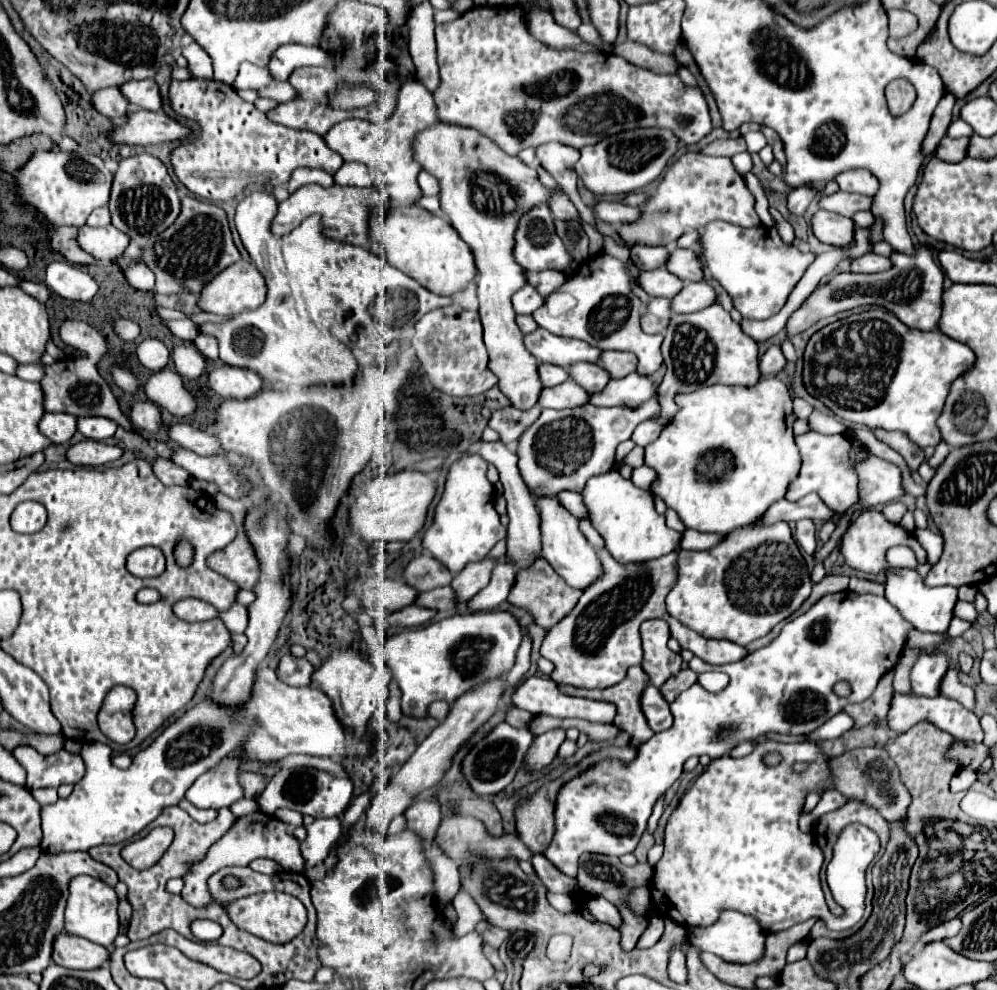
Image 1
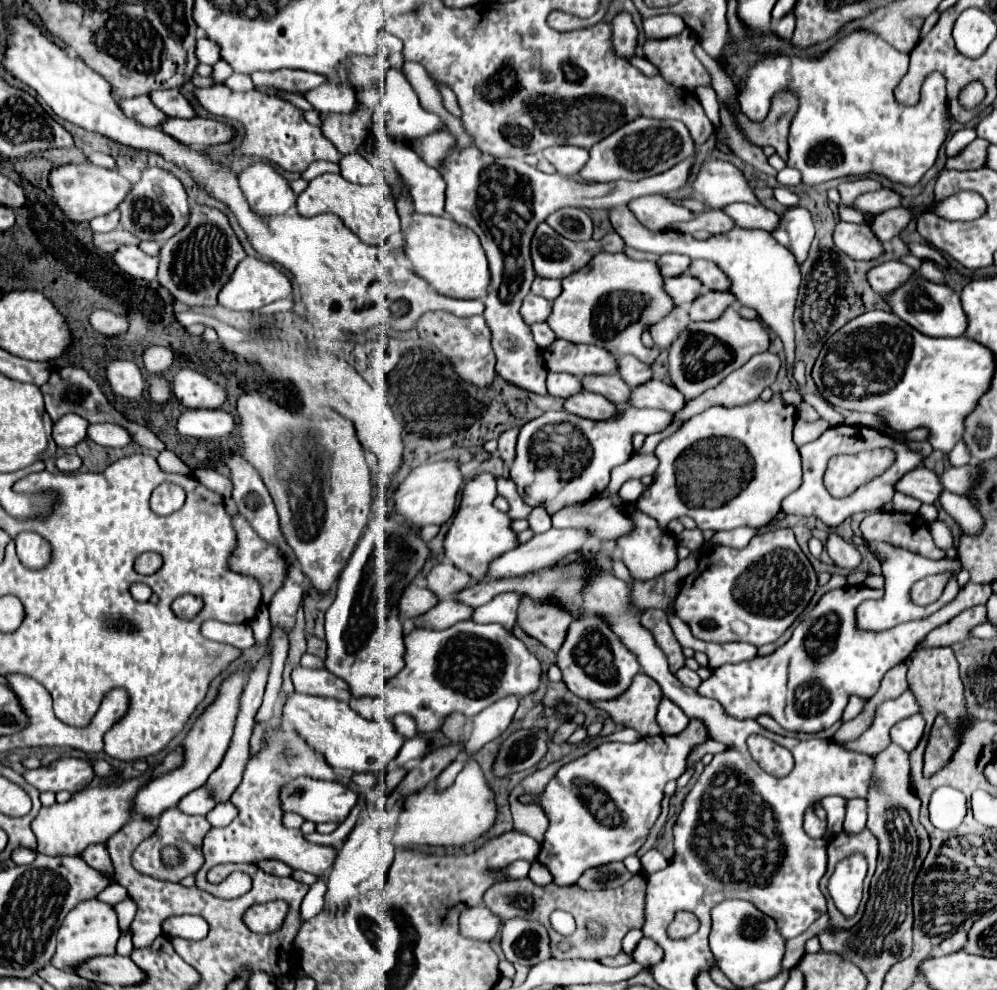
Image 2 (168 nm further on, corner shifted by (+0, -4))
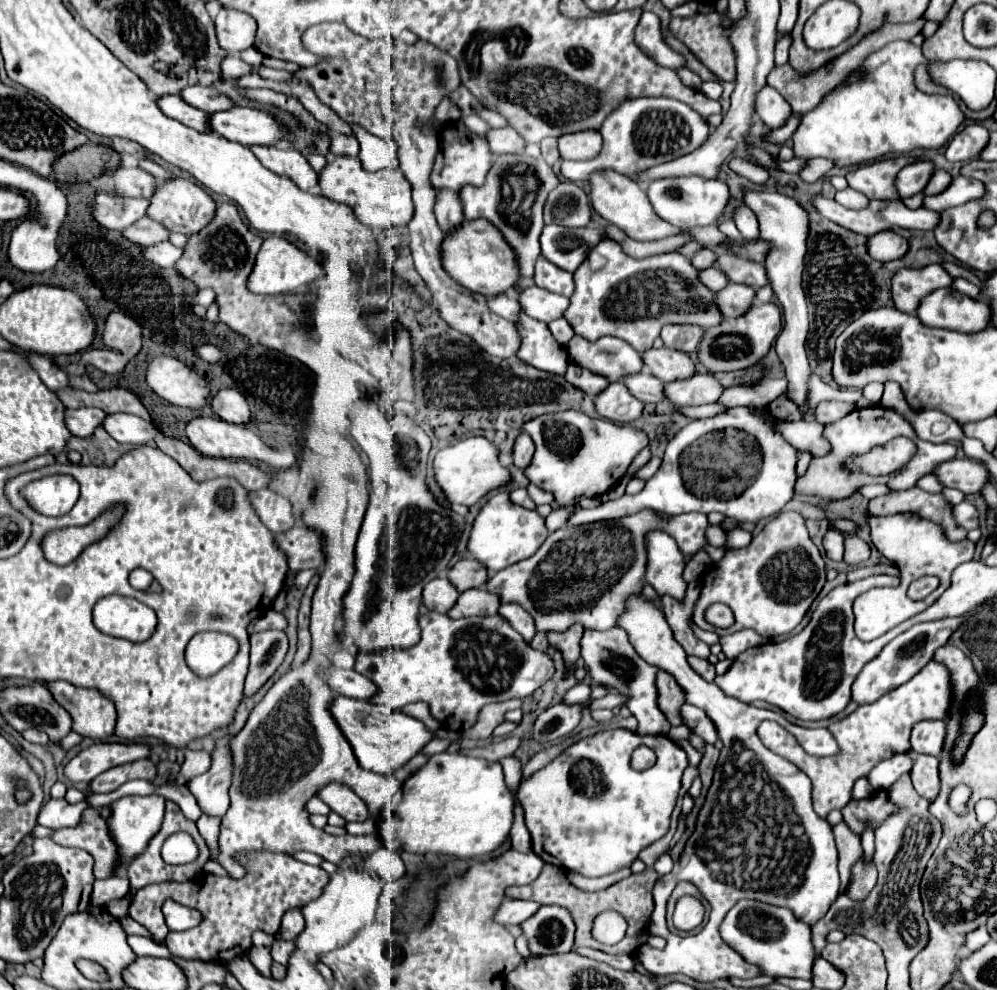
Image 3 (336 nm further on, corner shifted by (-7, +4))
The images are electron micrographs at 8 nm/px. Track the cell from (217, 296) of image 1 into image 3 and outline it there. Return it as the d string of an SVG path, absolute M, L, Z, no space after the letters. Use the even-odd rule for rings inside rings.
M266 238L264 244L260 246L260 252L256 256L252 274L248 278L248 290L252 294L262 294L262 296L274 296L274 294L286 294L286 292L296 292L306 288L310 282L314 282L318 276L322 276L326 270L322 264L318 264L314 258L306 256L302 250L298 250L294 244L290 244L284 238Z

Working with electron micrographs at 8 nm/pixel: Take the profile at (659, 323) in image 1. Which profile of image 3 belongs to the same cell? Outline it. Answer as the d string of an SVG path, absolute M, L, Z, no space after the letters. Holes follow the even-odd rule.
M666 324L662 328L660 338L664 340L666 348L674 348L674 350L692 354L694 344L698 344L698 340L702 338L702 332L704 330L696 324Z

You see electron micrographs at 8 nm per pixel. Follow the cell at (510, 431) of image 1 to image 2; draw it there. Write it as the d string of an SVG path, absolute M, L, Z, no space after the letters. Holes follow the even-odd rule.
M511 428L511 430L505 430L505 432L499 436L499 454L501 454L501 460L503 460L505 464L511 464L511 460L515 460L517 434L519 434L519 428Z

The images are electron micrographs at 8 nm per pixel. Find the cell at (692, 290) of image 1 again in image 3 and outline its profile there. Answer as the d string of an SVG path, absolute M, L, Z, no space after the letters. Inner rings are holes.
M726 284L726 288L722 288L716 294L716 304L718 310L726 316L726 318L738 318L742 316L742 312L746 312L746 308L752 304L754 300L754 288L744 286L744 284Z

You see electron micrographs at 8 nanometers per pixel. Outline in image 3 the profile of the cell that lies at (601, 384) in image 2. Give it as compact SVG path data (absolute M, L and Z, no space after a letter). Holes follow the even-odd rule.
M650 372L626 374L622 378L622 384L626 384L628 392L642 402L660 402L664 398L664 384Z

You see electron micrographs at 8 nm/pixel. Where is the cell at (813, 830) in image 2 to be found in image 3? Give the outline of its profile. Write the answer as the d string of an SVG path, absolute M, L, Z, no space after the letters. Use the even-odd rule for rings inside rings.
M930 660L910 682L906 682L906 684L898 686L896 690L884 694L880 700L876 700L872 704L858 706L844 720L838 720L838 722L828 726L828 730L834 734L834 738L840 746L840 754L834 756L834 758L808 756L790 732L786 732L780 724L774 724L774 722L768 722L768 720L758 726L758 738L762 740L762 744L768 750L772 750L774 754L796 764L798 768L802 768L810 776L814 812L820 818L826 818L830 810L834 810L834 808L840 810L850 802L850 788L852 788L854 780L866 776L868 770L878 760L890 758L892 754L902 754L902 752L910 750L910 742L908 742L910 728L918 720L926 720L926 718L944 720L948 706L950 706L950 676L948 676L948 670L942 664Z

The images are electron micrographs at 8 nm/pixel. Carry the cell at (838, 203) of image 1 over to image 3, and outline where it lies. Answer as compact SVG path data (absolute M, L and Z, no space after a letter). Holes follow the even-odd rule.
M916 162L916 164L904 166L894 180L894 188L896 188L898 196L904 200L908 196L922 192L924 186L928 184L932 172L934 172L934 166L930 162Z

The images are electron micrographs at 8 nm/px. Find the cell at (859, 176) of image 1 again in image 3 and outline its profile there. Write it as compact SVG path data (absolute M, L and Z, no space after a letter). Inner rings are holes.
M906 156L898 158L886 158L878 160L866 166L860 166L856 170L850 170L846 174L848 186L862 192L866 198L898 198L894 192L894 176L910 164L912 160Z

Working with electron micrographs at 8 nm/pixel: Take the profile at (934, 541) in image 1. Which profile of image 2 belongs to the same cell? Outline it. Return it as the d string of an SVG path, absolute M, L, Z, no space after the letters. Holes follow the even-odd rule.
M935 520L929 524L929 530L931 530L931 536L935 540L935 544L943 550L949 550L953 546L953 532L951 528L943 522L943 520Z

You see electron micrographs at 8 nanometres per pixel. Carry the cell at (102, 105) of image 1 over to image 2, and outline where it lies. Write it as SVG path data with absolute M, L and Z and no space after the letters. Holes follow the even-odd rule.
M149 96L121 100L119 104L121 104L123 112L127 112L127 116L135 118L143 126L159 126L159 124L163 124L163 120L167 120L167 114L163 114L159 108L155 108L155 104L151 102Z

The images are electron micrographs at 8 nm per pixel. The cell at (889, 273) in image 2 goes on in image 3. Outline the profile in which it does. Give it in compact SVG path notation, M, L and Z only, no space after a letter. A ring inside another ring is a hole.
M928 264L922 268L900 268L892 278L892 298L894 306L906 314L916 314L918 300L934 288L950 286L950 276L940 264Z

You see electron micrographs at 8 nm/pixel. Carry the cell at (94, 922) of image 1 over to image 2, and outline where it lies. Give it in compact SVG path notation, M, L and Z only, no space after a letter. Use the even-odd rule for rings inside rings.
M97 898L85 900L77 908L73 908L63 920L57 932L57 952L51 958L51 964L61 970L71 970L95 956L113 956L117 940L119 940L119 926L115 910L109 904L99 902Z

